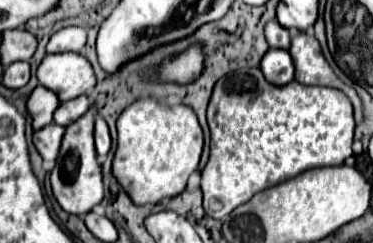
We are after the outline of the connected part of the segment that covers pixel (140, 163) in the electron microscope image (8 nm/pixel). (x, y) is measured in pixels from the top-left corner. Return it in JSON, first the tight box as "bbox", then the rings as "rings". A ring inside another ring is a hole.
{"bbox":[112,99,204,205],"rings":[[[140,99],[118,117],[118,147],[112,173],[136,205],[156,205],[186,189],[188,177],[198,169],[204,137],[196,113],[186,105],[164,107],[154,99]]]}

